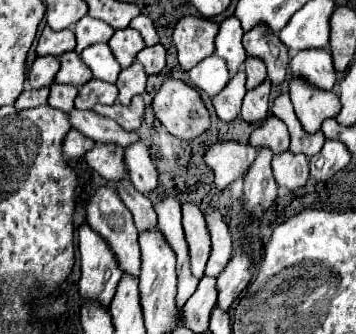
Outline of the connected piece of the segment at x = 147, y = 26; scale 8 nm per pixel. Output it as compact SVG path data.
M137 16L137 18L133 18L135 22L131 22L131 28L135 28L135 30L139 30L139 34L143 36L143 40L145 40L145 46L155 46L155 44L159 44L159 36L157 36L157 32L155 32L155 26L153 26L153 22L151 22L151 18L149 16Z

